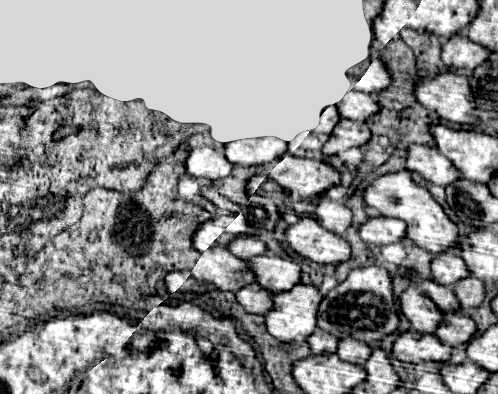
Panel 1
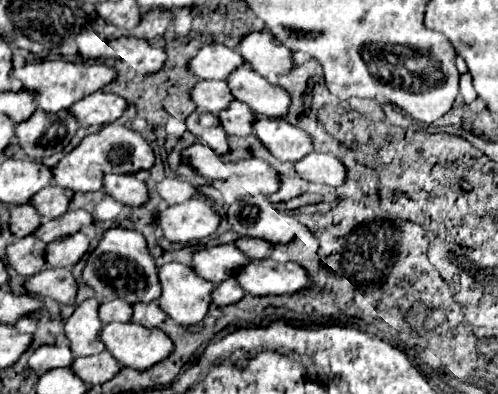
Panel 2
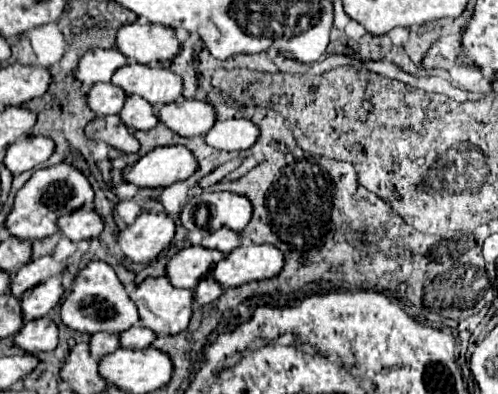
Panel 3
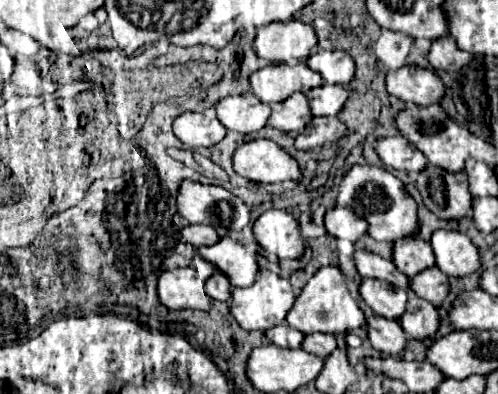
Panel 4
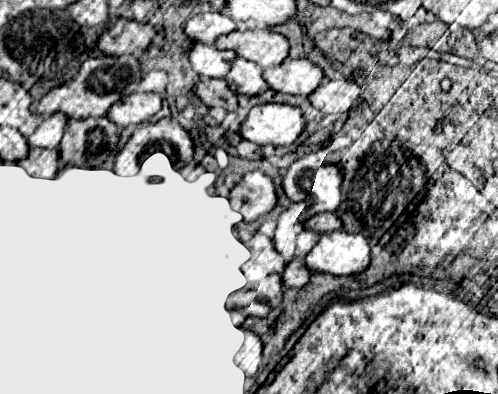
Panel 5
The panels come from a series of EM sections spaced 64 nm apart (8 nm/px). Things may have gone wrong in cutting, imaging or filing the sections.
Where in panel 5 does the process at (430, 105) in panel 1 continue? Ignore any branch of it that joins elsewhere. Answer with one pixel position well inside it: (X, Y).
(124, 37)

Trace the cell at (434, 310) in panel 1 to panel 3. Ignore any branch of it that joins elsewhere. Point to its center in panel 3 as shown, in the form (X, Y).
(36, 303)

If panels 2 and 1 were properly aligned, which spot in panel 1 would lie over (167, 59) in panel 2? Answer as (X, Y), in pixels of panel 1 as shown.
(399, 80)

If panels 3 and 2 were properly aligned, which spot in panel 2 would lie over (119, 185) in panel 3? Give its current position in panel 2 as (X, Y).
(185, 165)

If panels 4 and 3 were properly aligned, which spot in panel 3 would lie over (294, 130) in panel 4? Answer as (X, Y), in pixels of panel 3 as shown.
(145, 129)

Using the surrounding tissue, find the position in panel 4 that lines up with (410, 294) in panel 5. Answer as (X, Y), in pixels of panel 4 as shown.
(107, 326)

